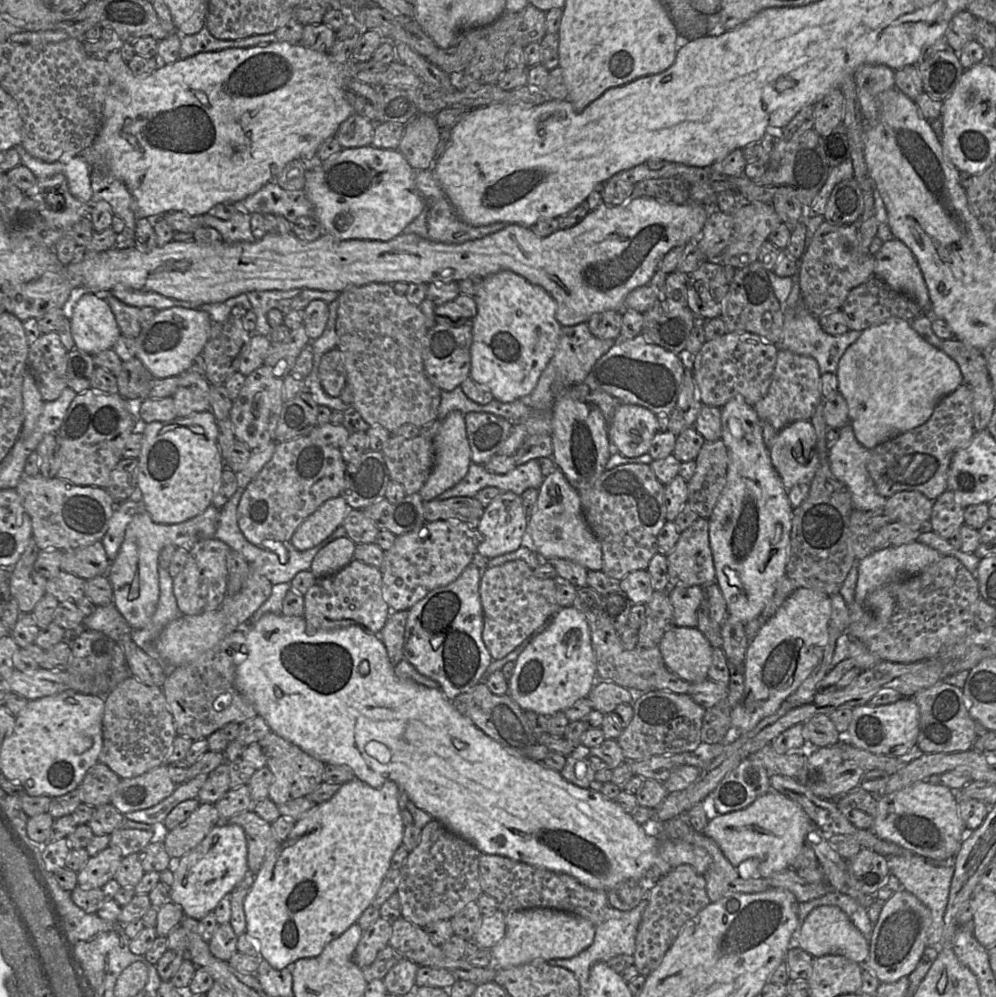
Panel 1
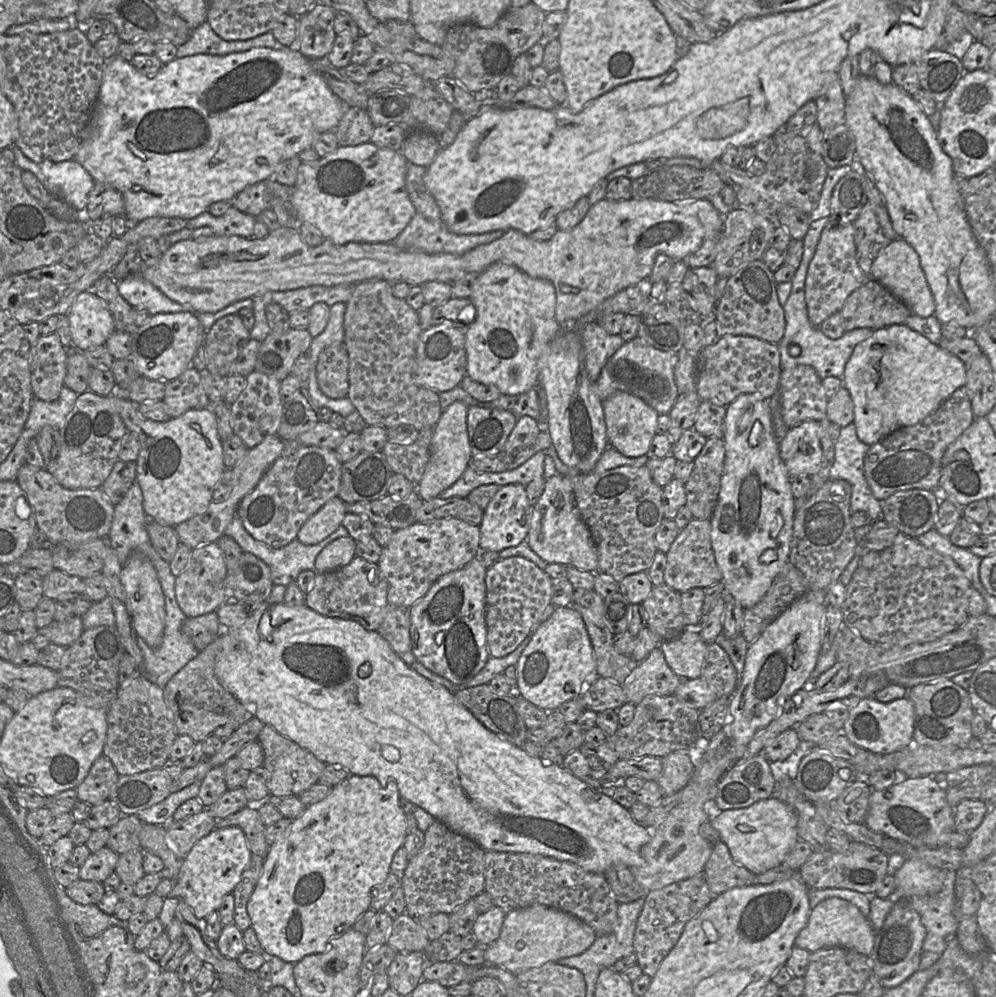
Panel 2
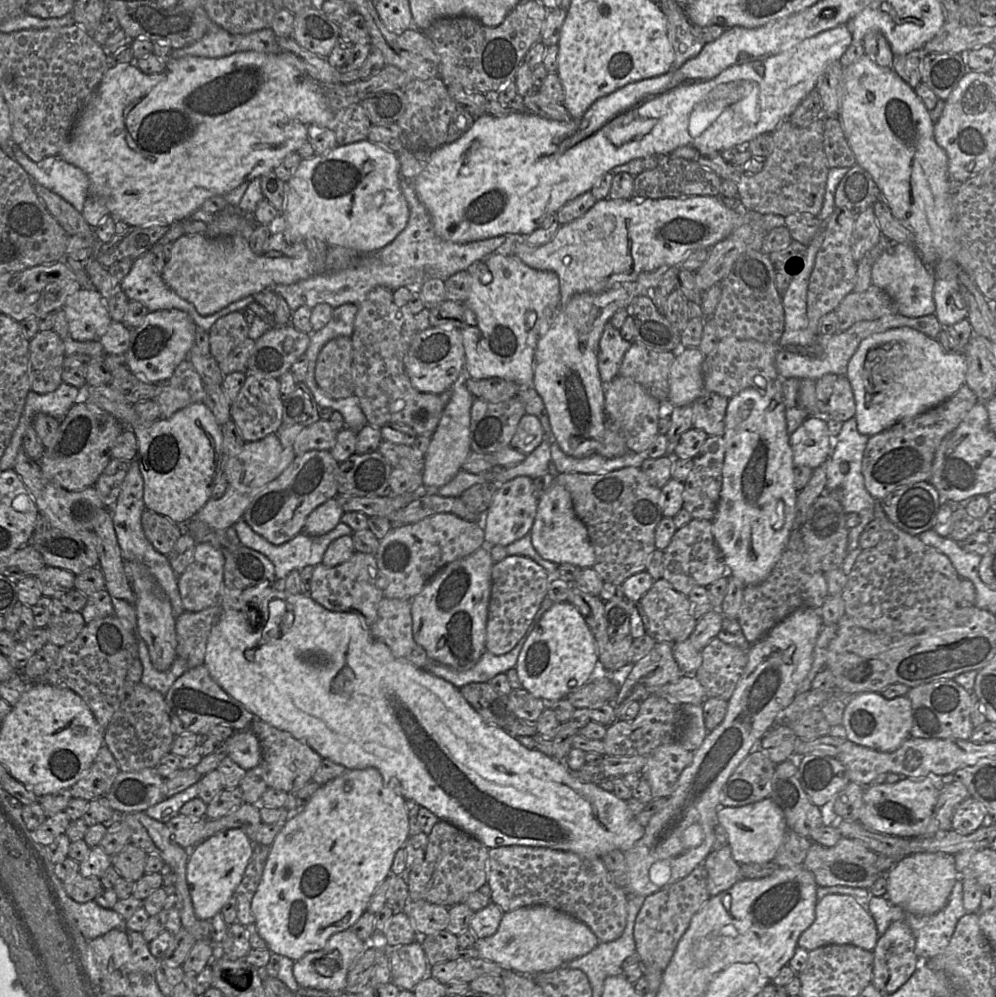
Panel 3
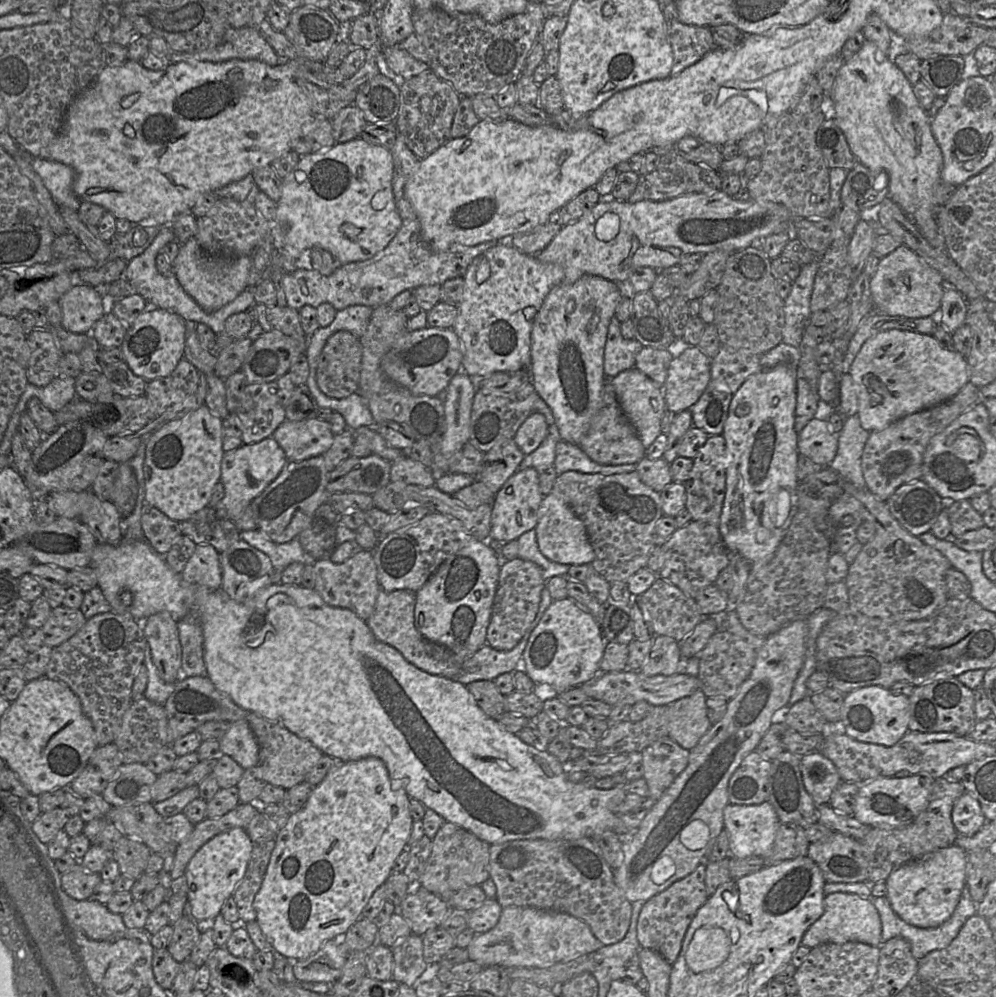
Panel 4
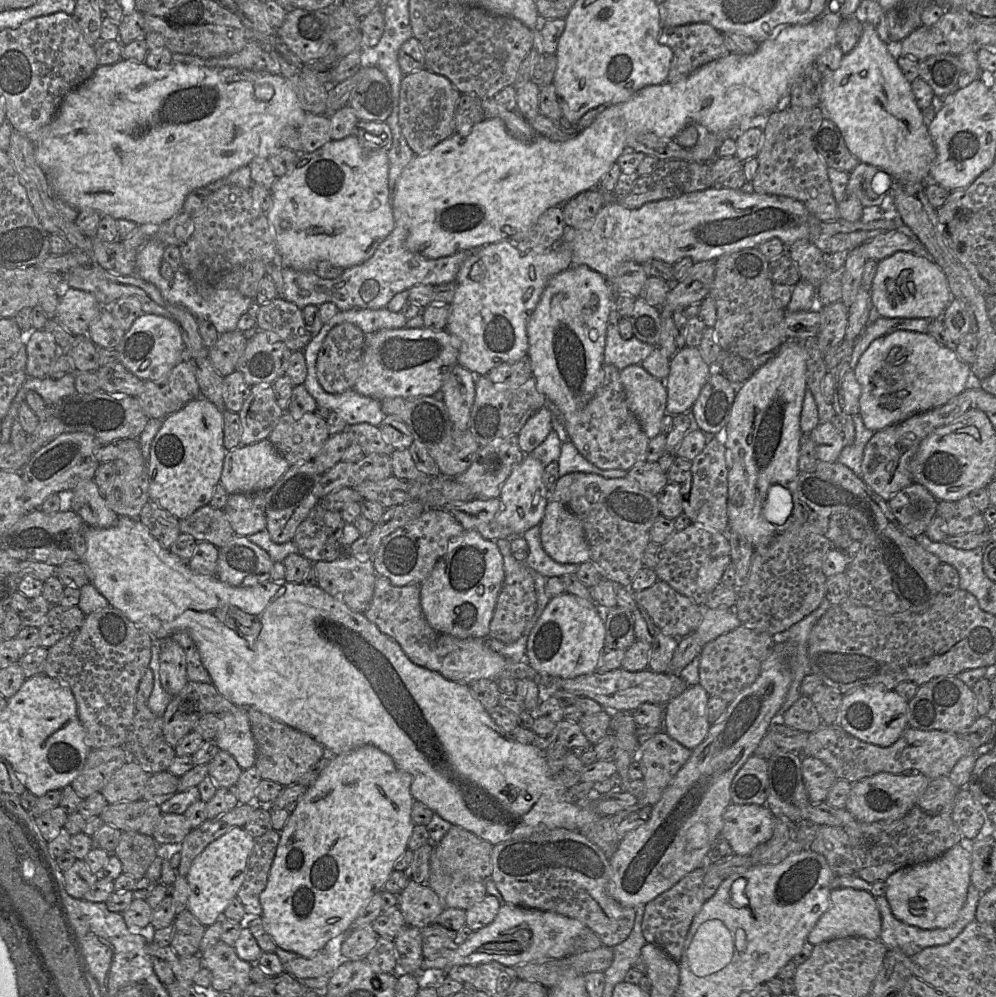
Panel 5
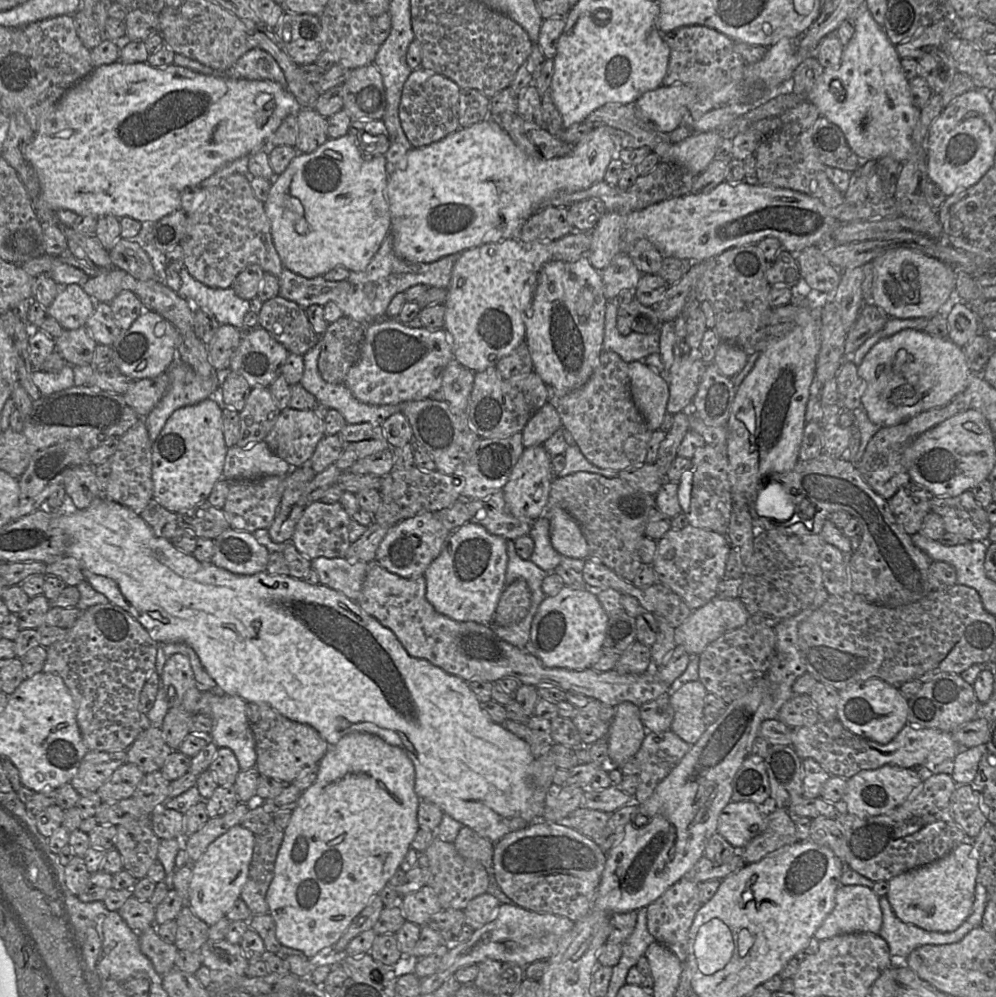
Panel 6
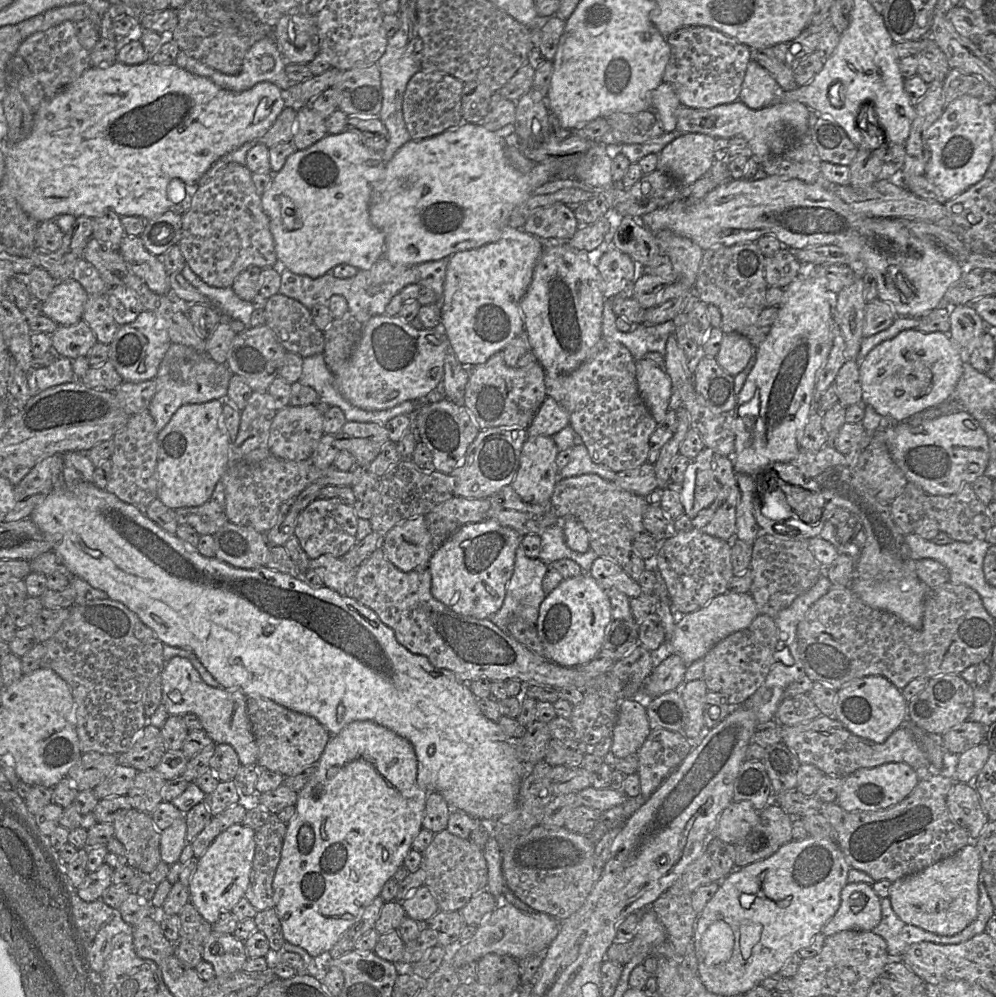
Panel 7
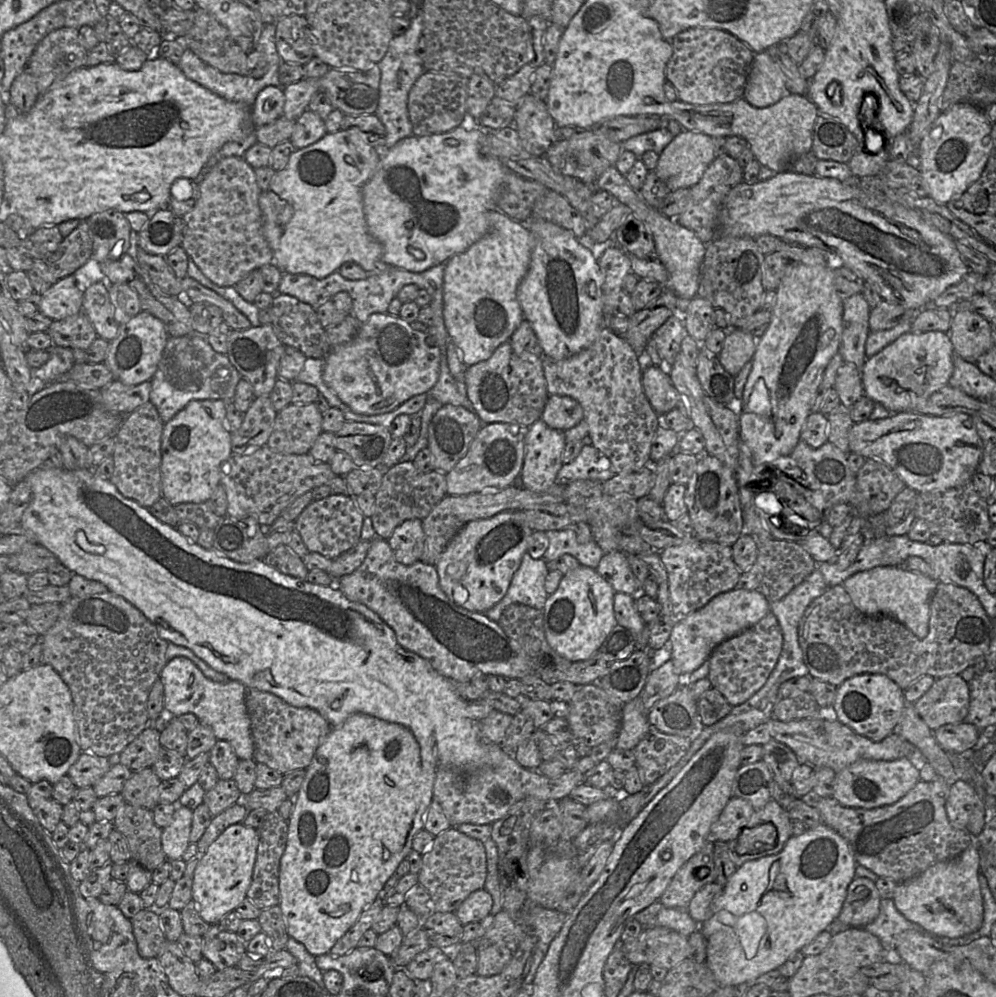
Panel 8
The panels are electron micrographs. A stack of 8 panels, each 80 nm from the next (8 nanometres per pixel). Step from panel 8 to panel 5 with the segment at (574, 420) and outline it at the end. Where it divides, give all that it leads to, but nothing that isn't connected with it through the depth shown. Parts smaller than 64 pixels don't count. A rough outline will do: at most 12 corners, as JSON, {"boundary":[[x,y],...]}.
{"boundary":[[544,406],[517,434],[520,449],[531,453],[552,430],[552,412]]}

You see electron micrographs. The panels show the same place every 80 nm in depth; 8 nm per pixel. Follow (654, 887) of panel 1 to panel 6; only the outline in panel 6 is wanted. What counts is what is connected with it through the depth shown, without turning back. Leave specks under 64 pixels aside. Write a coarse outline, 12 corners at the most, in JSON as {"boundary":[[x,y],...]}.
{"boundary":[[684,877],[647,906],[647,928],[681,963],[702,906]]}

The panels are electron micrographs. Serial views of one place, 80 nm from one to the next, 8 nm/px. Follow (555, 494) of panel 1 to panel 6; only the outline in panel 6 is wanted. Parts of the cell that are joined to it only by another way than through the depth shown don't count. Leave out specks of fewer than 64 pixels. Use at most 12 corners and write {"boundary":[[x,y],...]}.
{"boundary":[[562,508],[547,511],[553,548],[589,558],[578,522]]}

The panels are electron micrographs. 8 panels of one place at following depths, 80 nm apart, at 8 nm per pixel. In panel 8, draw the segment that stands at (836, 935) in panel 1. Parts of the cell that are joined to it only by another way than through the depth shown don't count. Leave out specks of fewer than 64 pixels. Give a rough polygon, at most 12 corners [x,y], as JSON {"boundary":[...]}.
{"boundary":[[855,877],[837,920],[863,928],[878,917],[875,882]]}

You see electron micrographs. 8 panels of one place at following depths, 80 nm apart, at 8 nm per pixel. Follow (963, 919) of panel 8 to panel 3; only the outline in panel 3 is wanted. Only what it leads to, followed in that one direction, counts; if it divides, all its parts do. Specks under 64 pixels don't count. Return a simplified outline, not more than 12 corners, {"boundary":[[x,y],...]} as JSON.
{"boundary":[[915,853],[886,873],[886,898],[932,915],[957,879],[954,855]]}

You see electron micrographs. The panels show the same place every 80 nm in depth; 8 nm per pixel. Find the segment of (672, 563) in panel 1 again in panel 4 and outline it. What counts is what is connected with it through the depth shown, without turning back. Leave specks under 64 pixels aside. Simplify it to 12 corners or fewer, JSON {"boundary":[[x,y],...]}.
{"boundary":[[692,520],[657,576],[693,599],[729,565],[718,527]]}

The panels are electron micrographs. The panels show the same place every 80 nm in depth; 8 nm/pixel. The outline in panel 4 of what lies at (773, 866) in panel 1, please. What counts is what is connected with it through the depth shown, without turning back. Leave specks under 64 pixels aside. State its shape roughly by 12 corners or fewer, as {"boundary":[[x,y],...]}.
{"boundary":[[728,803],[730,857],[764,857],[780,821],[773,806]]}

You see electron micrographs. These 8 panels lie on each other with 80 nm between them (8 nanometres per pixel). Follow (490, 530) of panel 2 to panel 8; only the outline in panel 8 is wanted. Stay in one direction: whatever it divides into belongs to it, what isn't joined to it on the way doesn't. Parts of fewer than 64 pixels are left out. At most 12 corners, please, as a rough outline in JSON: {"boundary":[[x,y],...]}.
{"boundary":[[541,418],[529,427],[520,473],[542,493],[557,482],[564,432]]}

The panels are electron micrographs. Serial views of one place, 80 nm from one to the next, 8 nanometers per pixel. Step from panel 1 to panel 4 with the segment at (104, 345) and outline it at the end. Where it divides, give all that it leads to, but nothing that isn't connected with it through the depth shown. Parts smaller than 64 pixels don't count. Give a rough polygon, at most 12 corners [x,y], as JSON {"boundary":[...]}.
{"boundary":[[74,284],[58,301],[62,326],[89,334],[108,308],[100,290]]}

